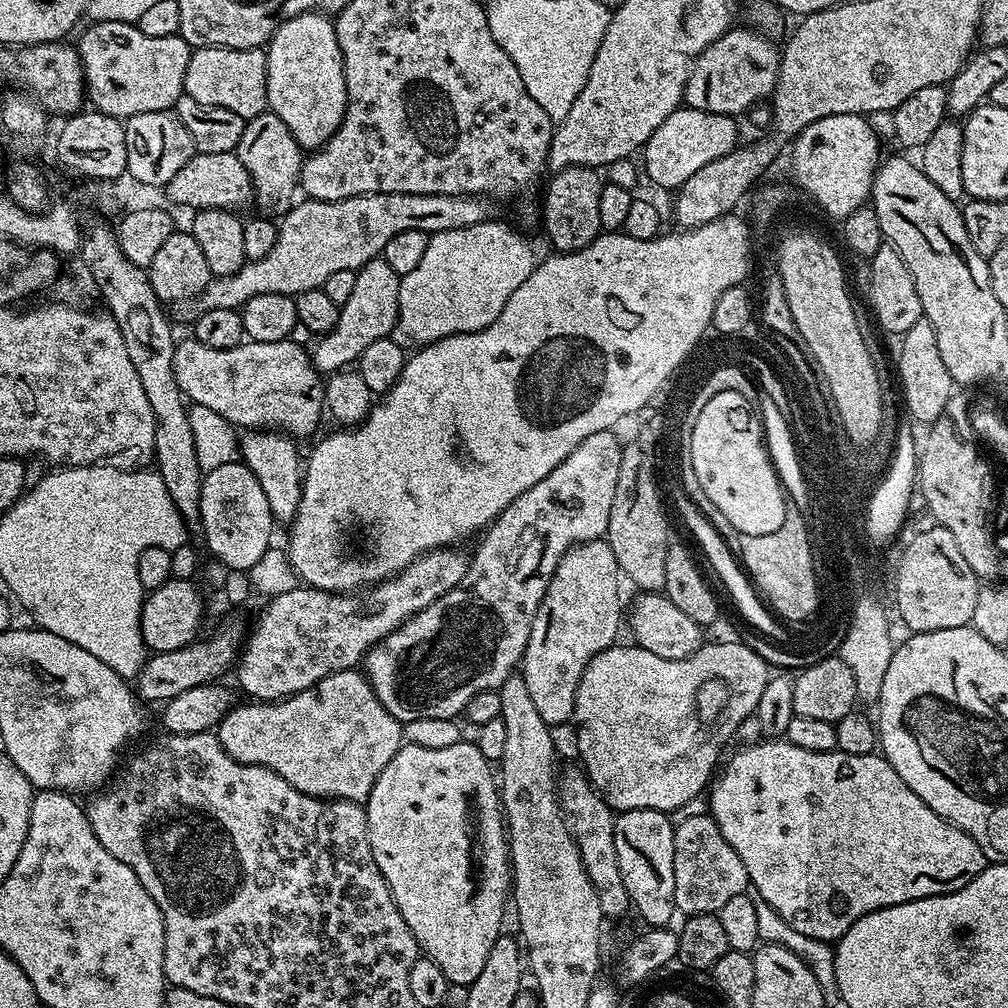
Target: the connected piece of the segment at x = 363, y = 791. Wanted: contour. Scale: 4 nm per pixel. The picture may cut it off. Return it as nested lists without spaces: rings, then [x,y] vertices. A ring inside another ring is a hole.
[[[360,670],[335,672],[326,678],[322,678],[314,686],[310,686],[298,694],[275,702],[244,703],[248,704],[237,703],[220,720],[214,732],[215,736],[220,740],[220,745],[224,747],[226,754],[230,754],[230,758],[234,758],[238,762],[242,762],[243,764],[257,764],[263,768],[274,770],[274,774],[286,778],[286,782],[290,782],[290,786],[294,786],[294,790],[298,790],[302,794],[319,796],[326,800],[367,801],[368,796],[372,792],[374,782],[378,778],[378,774],[382,774],[386,762],[390,762],[390,758],[394,758],[394,754],[398,754],[398,750],[402,747],[402,739],[400,740],[401,721],[396,720],[394,714],[390,714],[390,710],[386,710],[382,706],[382,702],[378,702],[378,698],[372,689],[372,683],[368,681],[367,675]]]

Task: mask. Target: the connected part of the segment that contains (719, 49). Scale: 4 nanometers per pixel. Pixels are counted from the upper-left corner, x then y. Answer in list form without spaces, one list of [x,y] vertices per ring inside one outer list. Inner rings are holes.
[[[733,26],[694,61],[684,87],[687,107],[736,118],[739,112],[754,107],[759,100],[767,101],[771,97],[780,73],[781,49],[759,40],[764,38],[752,32]]]

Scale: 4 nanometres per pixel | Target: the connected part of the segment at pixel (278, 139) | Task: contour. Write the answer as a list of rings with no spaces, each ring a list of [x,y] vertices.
[[[270,110],[258,114],[245,123],[235,153],[252,179],[255,207],[260,207],[264,211],[261,213],[269,217],[283,217],[297,199],[302,163],[302,149],[294,134],[290,134],[286,122],[282,122],[282,118],[278,118],[278,114]]]

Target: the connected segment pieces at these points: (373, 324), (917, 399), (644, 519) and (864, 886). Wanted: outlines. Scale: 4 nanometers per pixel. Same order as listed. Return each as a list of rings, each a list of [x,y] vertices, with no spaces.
[[[383,258],[366,262],[356,272],[354,294],[340,305],[338,322],[311,349],[312,362],[318,372],[331,374],[355,363],[371,343],[387,339],[397,322],[400,275]]]
[[[921,318],[914,326],[910,326],[910,330],[903,333],[900,344],[900,380],[898,376],[898,388],[902,393],[902,404],[908,412],[913,416],[911,419],[917,425],[924,424],[923,426],[931,426],[941,419],[940,416],[944,412],[944,407],[948,404],[948,399],[952,396],[954,385],[950,378],[950,370],[946,370],[946,366],[942,363],[942,354],[938,351],[938,338],[934,326],[928,323],[927,320]]]
[[[636,444],[622,447],[622,466],[618,470],[618,486],[614,486],[614,502],[610,502],[610,522],[606,539],[618,562],[623,579],[640,587],[641,593],[660,592],[666,582],[666,550],[670,543],[664,504],[656,489],[656,472],[652,460]]]
[[[764,738],[758,744],[740,746],[735,750],[737,752],[729,758],[728,765],[726,765],[727,760],[723,765],[724,773],[722,768],[719,775],[711,781],[712,797],[708,800],[709,806],[712,807],[711,818],[718,826],[718,830],[722,830],[722,838],[726,838],[730,846],[734,846],[734,854],[742,858],[742,866],[746,866],[749,885],[753,889],[756,887],[755,895],[767,902],[791,928],[798,930],[798,934],[806,934],[806,938],[838,941],[842,938],[842,934],[846,934],[846,930],[850,930],[850,926],[854,926],[854,922],[858,922],[858,918],[874,910],[898,906],[902,902],[945,896],[954,890],[962,890],[966,882],[974,882],[974,878],[978,878],[978,874],[982,874],[982,870],[986,867],[978,842],[974,842],[974,838],[967,836],[958,826],[934,814],[934,810],[930,810],[930,806],[926,806],[926,802],[922,802],[922,798],[918,798],[918,794],[914,794],[914,790],[910,790],[910,786],[906,786],[902,778],[898,778],[894,766],[890,766],[890,762],[885,760],[883,755],[859,756],[839,750],[835,752],[798,750],[798,746],[783,738]]]

